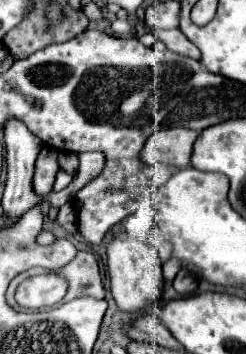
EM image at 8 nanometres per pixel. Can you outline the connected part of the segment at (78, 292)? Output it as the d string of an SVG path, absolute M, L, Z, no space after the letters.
M78 252L76 258L60 270L60 274L66 276L70 282L68 294L62 302L80 298L80 296L92 296L92 298L104 298L104 286L100 280L98 262L92 252Z

